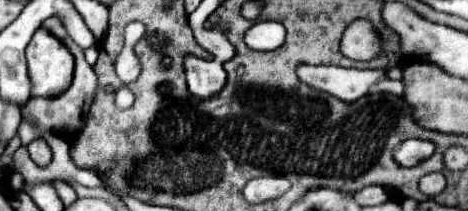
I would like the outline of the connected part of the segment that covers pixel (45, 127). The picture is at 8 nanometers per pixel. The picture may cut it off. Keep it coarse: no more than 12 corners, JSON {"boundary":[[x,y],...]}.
{"boundary":[[57,16],[41,27],[74,54],[74,80],[22,110],[22,146],[44,134],[76,138],[96,100],[98,76]]}

